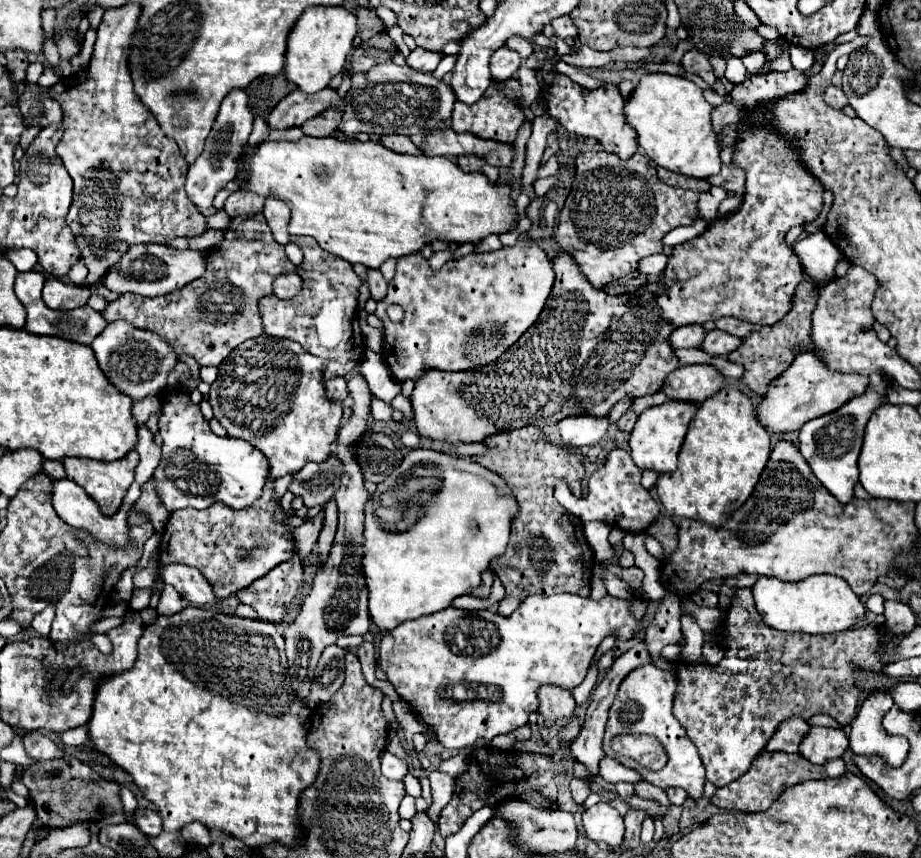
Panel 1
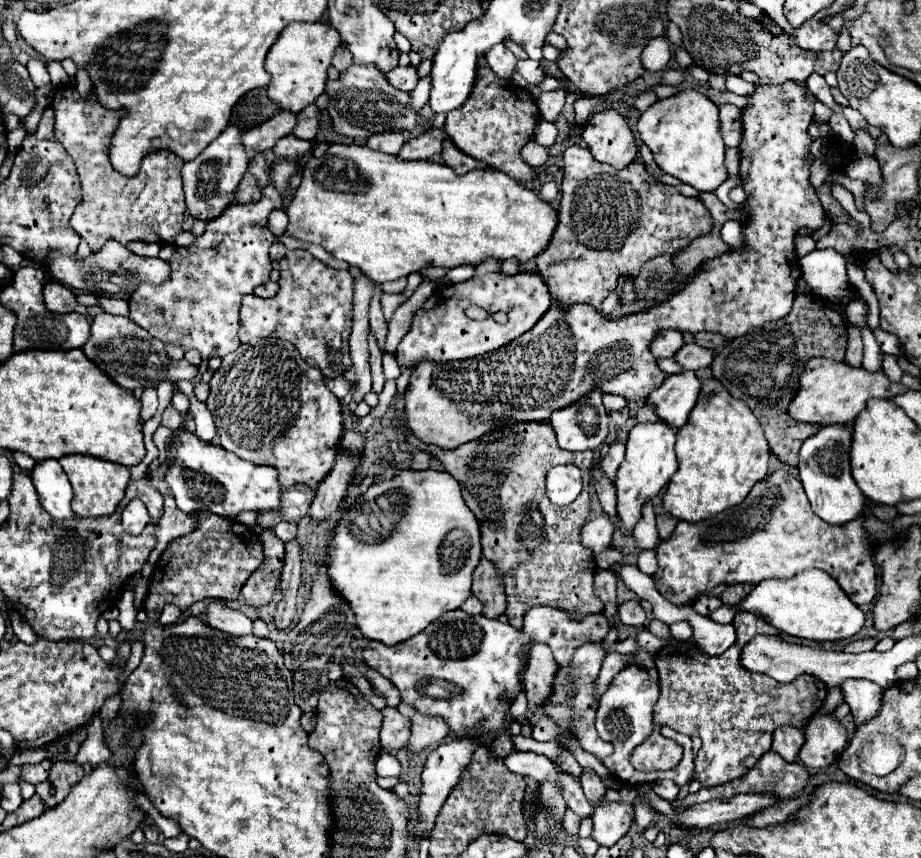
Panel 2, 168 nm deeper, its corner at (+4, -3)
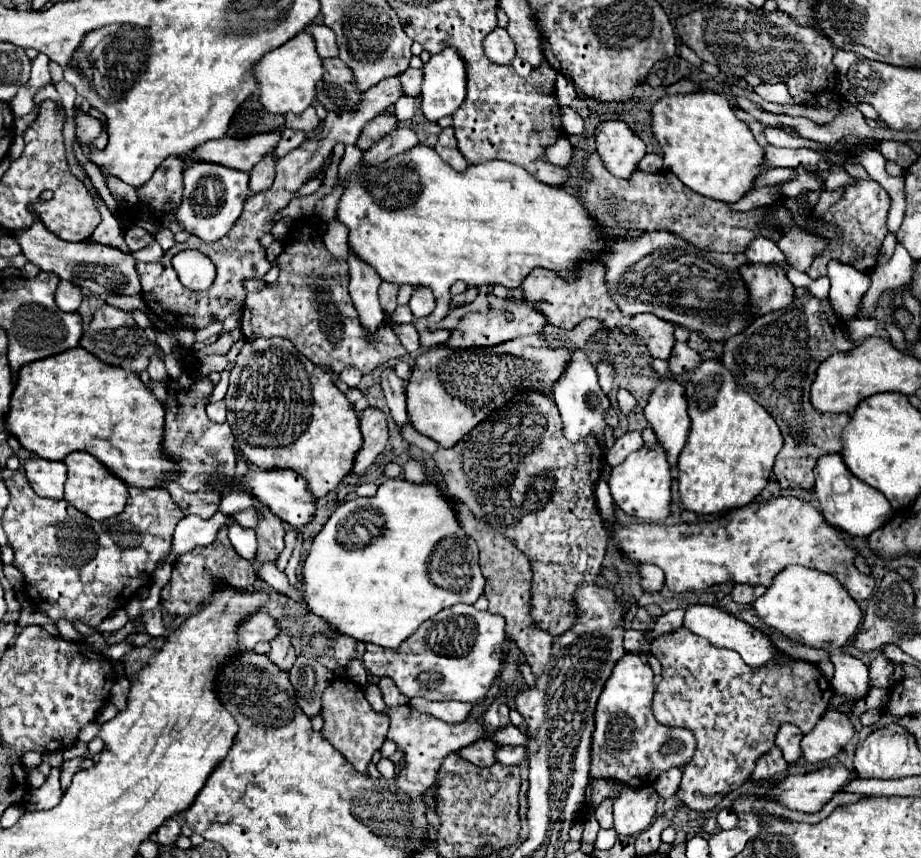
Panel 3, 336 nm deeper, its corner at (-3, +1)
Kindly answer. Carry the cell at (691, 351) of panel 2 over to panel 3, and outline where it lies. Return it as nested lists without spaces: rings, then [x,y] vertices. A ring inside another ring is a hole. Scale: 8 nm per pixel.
[[[677,342],[673,348],[673,354],[669,358],[669,368],[673,374],[683,374],[683,372],[691,372],[701,362],[703,362],[703,358],[697,350],[691,350],[689,344],[685,344],[685,342]]]

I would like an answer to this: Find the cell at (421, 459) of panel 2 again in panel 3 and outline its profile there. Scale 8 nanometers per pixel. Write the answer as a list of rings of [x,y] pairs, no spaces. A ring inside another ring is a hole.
[[[407,460],[405,464],[405,470],[403,470],[403,478],[405,480],[411,480],[411,482],[423,482],[425,480],[425,474],[427,474],[427,466],[423,460]]]

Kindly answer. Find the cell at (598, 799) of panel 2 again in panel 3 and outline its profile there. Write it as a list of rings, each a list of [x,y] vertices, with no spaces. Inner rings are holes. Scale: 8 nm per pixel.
[[[605,798],[599,808],[595,810],[595,818],[601,824],[601,828],[611,828],[613,826],[613,798]]]

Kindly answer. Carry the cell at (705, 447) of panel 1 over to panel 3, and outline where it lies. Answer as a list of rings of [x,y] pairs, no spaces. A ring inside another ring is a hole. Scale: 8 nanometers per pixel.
[[[705,360],[701,366],[697,366],[693,370],[693,376],[685,382],[685,388],[689,400],[691,430],[687,438],[687,448],[681,450],[677,460],[679,498],[683,506],[697,514],[717,514],[749,504],[767,486],[773,472],[775,456],[783,446],[783,436],[777,422],[761,404],[757,404],[747,392],[743,392],[735,384],[733,376],[717,360]]]

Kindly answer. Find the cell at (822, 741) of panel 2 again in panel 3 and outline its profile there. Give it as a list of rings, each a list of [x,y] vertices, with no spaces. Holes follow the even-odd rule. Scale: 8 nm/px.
[[[829,708],[819,724],[803,736],[801,750],[807,762],[823,762],[839,754],[847,742],[853,738],[855,730],[845,712]]]

